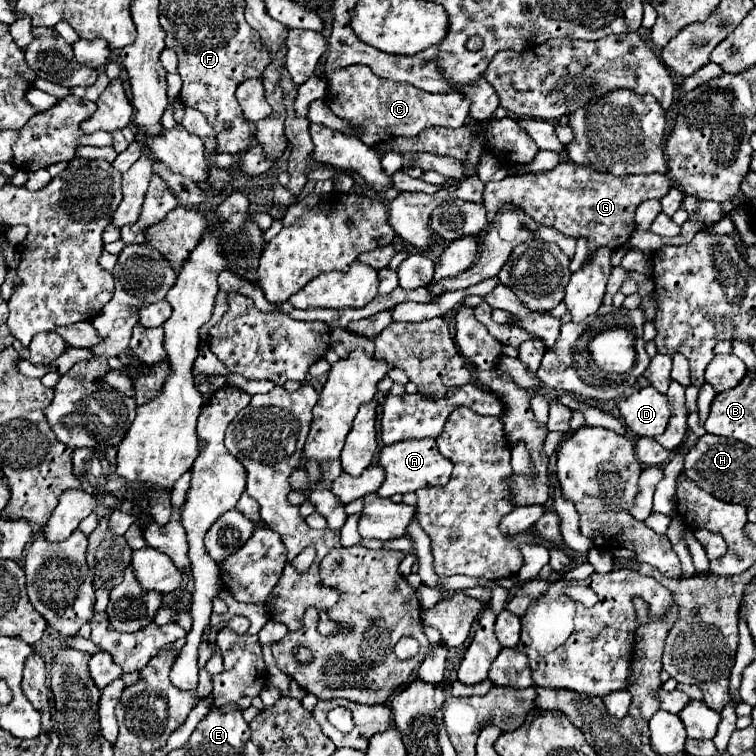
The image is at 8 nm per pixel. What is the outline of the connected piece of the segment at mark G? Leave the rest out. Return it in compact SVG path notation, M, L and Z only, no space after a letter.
M560 163L550 171L542 173L524 173L516 177L506 177L502 181L488 181L484 185L484 207L488 211L488 221L492 221L494 213L500 211L500 205L504 203L514 203L516 207L524 209L536 223L548 225L558 229L564 235L580 237L584 235L588 239L588 253L592 253L598 247L610 247L610 249L620 249L632 235L634 231L634 211L636 207L646 201L646 199L660 199L668 189L670 189L670 177L652 173L652 175L612 175L612 173L600 173L594 171L586 165L578 163Z

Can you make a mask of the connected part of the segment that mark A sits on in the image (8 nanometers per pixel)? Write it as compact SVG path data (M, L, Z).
M408 439L400 441L396 445L388 445L380 451L378 465L384 469L386 479L376 491L378 497L392 497L396 493L410 493L418 491L422 487L434 487L434 485L446 485L452 473L452 463L440 455L434 439Z

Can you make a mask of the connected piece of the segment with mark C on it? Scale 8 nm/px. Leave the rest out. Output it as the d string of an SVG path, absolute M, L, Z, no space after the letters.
M350 65L338 71L328 73L328 93L326 105L334 115L352 121L352 125L360 125L364 129L364 137L360 137L366 145L374 147L380 141L388 141L392 137L416 137L426 127L462 127L470 115L470 101L464 93L426 93L408 83L396 83L374 75L366 65Z

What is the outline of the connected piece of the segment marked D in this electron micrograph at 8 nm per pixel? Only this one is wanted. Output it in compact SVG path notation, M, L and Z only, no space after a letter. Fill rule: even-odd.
M652 387L636 389L630 397L620 399L620 413L626 421L626 427L636 437L656 437L666 431L670 409L666 395L658 393Z

